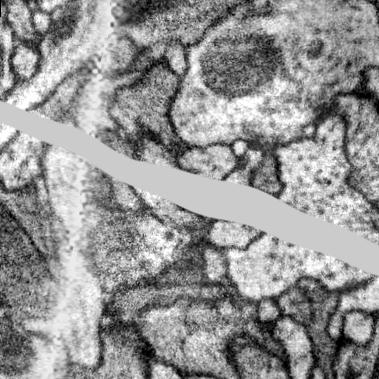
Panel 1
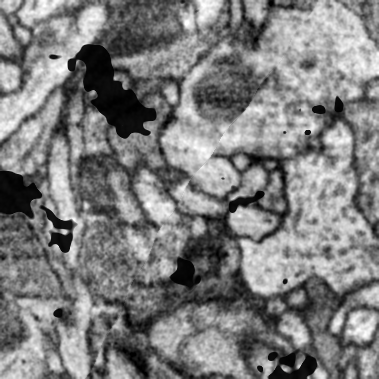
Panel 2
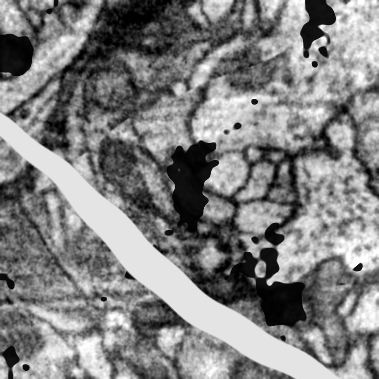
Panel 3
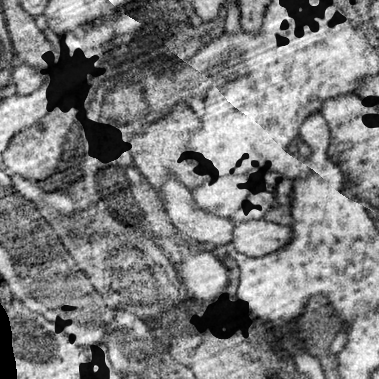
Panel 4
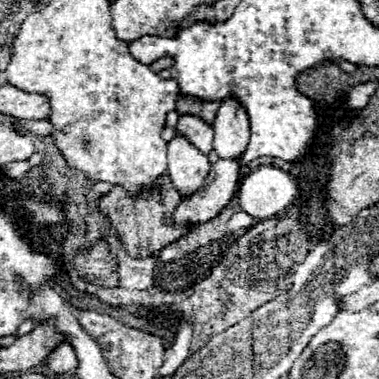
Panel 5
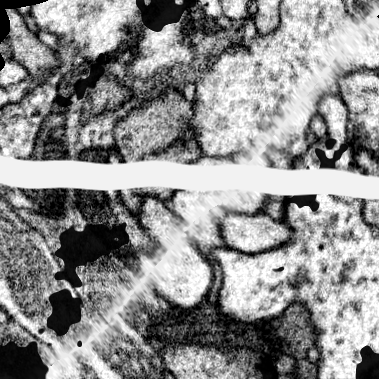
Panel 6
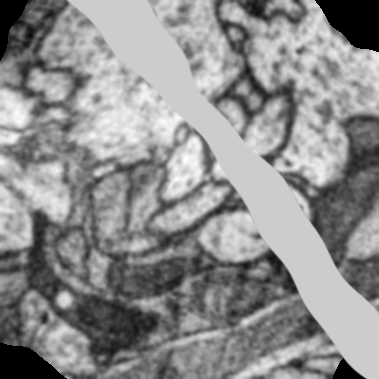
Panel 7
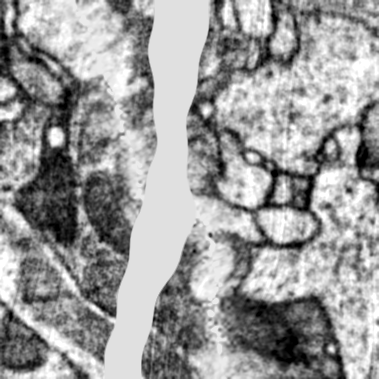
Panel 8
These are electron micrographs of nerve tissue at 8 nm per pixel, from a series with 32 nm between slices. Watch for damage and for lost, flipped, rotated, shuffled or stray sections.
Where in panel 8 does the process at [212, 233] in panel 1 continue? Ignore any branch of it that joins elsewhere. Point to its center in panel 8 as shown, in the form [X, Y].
[285, 226]

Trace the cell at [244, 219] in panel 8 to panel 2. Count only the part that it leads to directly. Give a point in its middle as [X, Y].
[150, 189]

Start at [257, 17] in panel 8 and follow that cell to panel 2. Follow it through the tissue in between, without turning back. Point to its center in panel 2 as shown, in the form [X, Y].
[210, 1]

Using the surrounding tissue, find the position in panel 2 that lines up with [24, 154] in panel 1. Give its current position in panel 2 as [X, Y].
[28, 143]

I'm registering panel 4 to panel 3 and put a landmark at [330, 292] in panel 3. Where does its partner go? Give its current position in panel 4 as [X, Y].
[324, 326]

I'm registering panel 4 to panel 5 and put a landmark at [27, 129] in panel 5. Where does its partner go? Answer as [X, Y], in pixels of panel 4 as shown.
[228, 15]

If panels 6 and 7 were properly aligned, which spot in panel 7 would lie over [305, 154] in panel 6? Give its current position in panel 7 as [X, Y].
[245, 59]

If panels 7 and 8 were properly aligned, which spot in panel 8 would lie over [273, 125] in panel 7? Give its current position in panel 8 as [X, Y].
[288, 229]

